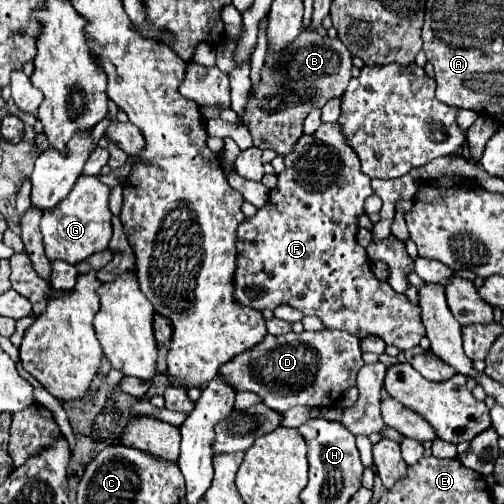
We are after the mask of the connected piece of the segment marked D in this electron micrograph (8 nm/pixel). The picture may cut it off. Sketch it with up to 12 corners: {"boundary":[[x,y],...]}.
{"boundary":[[267,334],[221,372],[285,412],[355,386],[359,338]]}

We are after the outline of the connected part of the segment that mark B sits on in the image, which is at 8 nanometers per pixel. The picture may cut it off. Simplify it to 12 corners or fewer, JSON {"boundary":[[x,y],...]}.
{"boundary":[[301,32],[265,58],[243,122],[279,156],[309,110],[341,96],[351,52]]}

